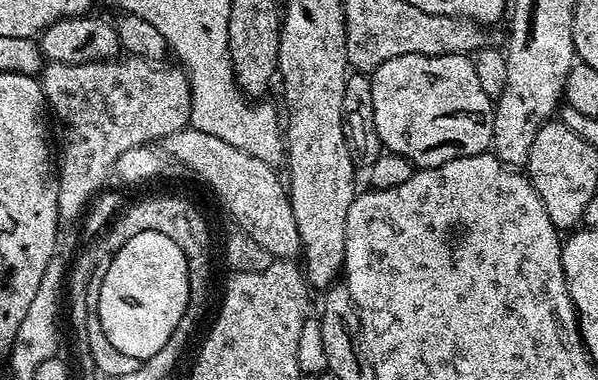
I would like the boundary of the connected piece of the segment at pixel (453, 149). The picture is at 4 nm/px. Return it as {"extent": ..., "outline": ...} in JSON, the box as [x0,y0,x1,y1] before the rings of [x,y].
{"extent":[370,55,495,169],"outline":[[[401,55],[381,63],[370,74],[373,91],[373,123],[384,150],[407,157],[419,169],[432,169],[453,159],[481,155],[491,149],[495,107],[481,88],[477,79],[474,60],[470,56]]]}

